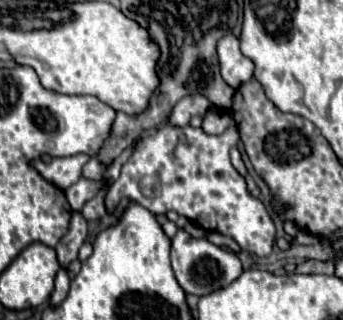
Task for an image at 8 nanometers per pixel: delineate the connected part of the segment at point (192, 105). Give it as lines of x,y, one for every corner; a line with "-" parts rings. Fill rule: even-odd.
192,94
192,96
182,98
182,100
174,106
174,110
172,110
172,114
170,114
170,124
174,124
174,126
186,126
194,114
204,116
208,104
210,104
208,98
202,96
202,94

